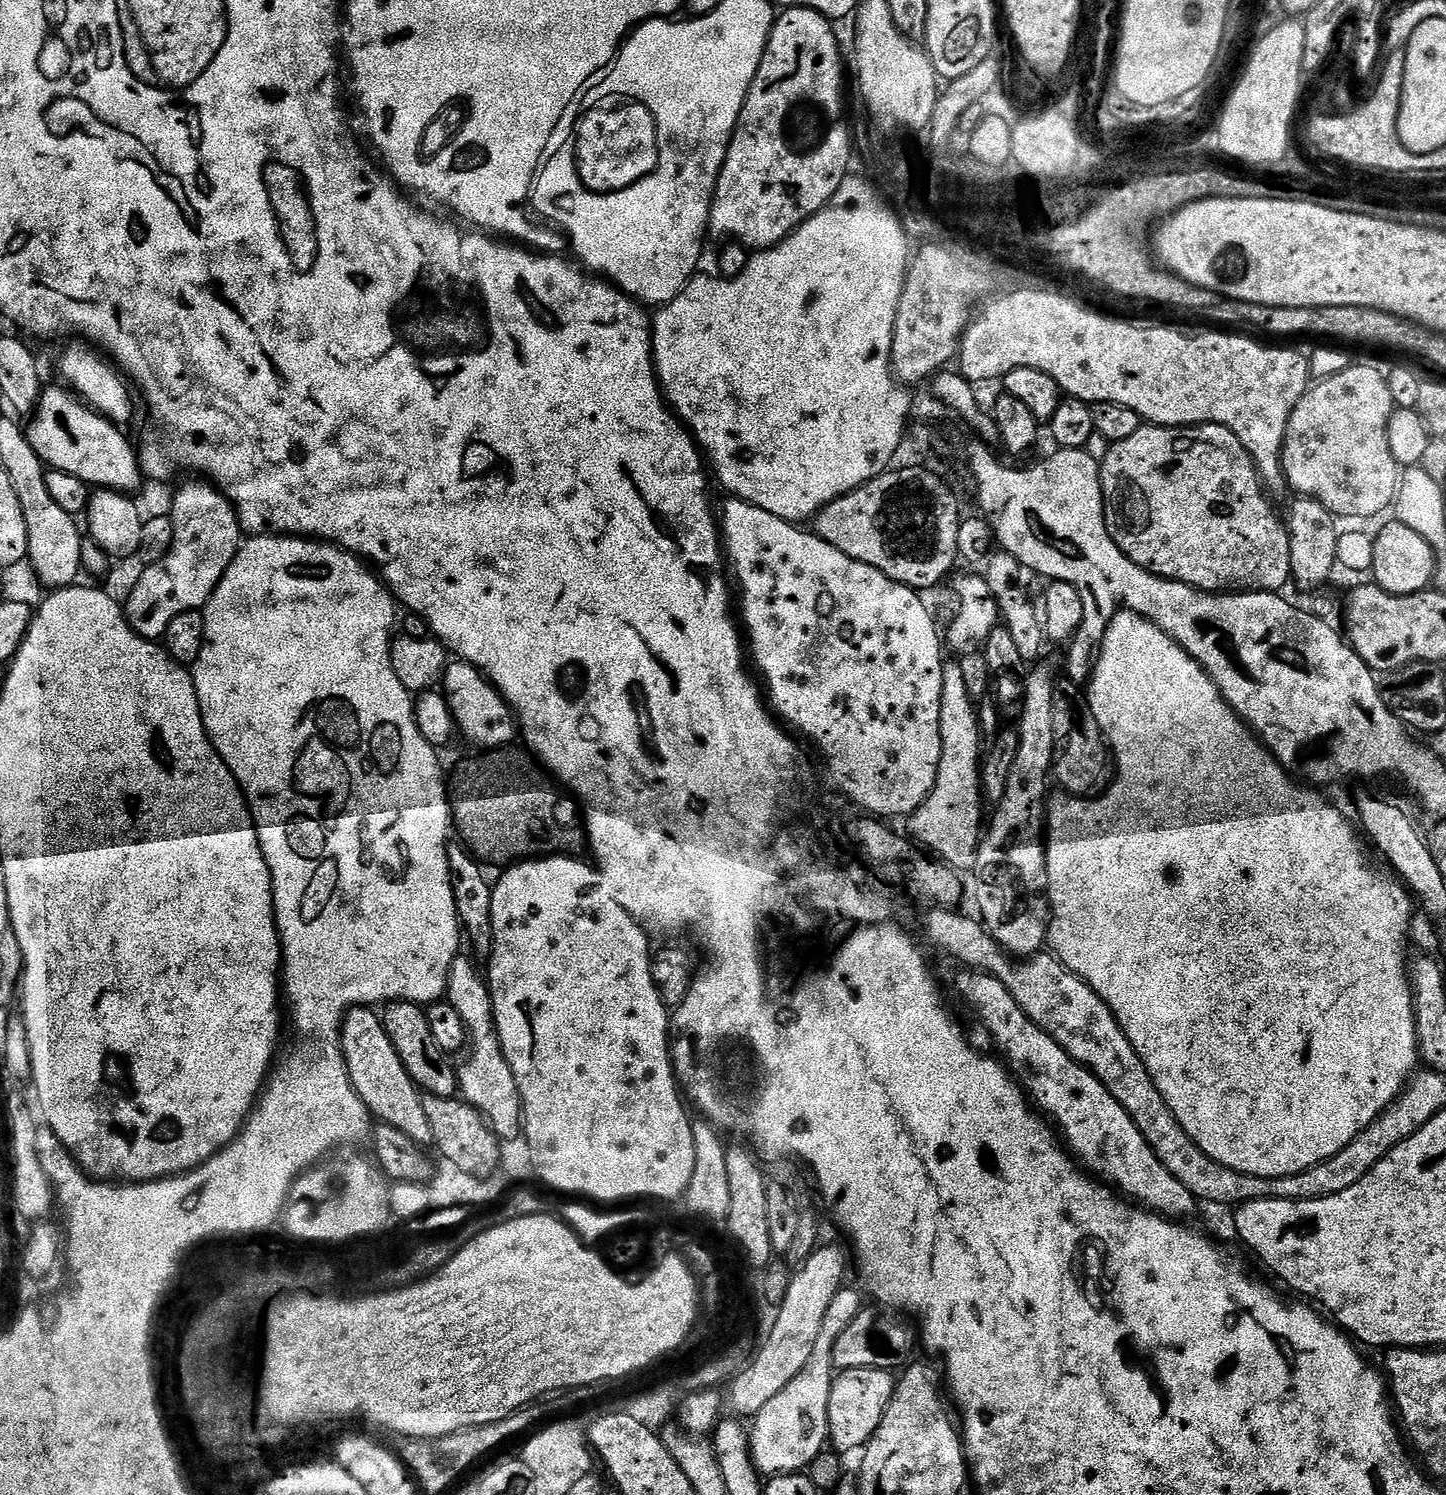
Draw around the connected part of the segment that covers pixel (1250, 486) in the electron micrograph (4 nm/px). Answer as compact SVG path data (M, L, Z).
M1141 423L1130 438L1122 438L1122 442L1110 444L1104 460L1099 461L1099 480L1104 487L1105 522L1108 523L1110 538L1121 548L1122 554L1130 558L1138 566L1142 566L1150 574L1161 576L1167 580L1177 580L1189 584L1191 588L1199 588L1202 592L1217 594L1239 594L1242 592L1275 592L1290 584L1292 567L1290 566L1290 538L1285 521L1272 509L1270 499L1259 474L1256 463L1250 458L1248 447L1236 437L1229 428L1217 424L1201 424L1194 428L1164 428L1161 424Z

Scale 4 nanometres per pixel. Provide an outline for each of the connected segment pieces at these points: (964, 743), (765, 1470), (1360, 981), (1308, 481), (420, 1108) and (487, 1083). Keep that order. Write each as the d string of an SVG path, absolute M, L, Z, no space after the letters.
M945 663L942 674L942 758L938 762L938 774L932 787L931 794L924 800L924 805L919 810L907 817L907 835L917 844L925 844L932 852L937 852L939 859L944 864L956 866L960 860L960 848L965 848L968 854L975 853L977 844L980 843L982 825L986 820L986 804L982 799L982 783L980 771L982 769L982 748L980 752L980 720L976 717L977 705L968 696L966 682L963 681L962 670L959 663Z
M849 1286L843 1287L830 1302L826 1315L822 1318L813 1353L803 1367L802 1374L794 1378L777 1397L766 1402L766 1406L753 1417L749 1448L757 1471L764 1476L794 1474L804 1470L827 1445L829 1439L828 1414L829 1396L834 1379L833 1350L834 1343L842 1331L862 1311L864 1302L861 1296Z
M1121 610L1109 622L1105 638L1100 644L1100 655L1095 657L1096 666L1092 672L1086 691L1088 701L1094 710L1094 718L1098 718L1098 726L1102 726L1104 739L1111 755L1116 755L1116 781L1107 785L1108 792L1101 791L1095 798L1081 798L1069 795L1068 800L1053 799L1046 809L1046 870L1048 871L1048 901L1052 907L1052 918L1048 922L1047 947L1053 956L1070 969L1076 976L1081 976L1094 991L1100 995L1102 1002L1116 1016L1118 1026L1130 1038L1130 1046L1138 1050L1138 1058L1146 1066L1158 1094L1166 1102L1166 1106L1178 1118L1182 1130L1199 1146L1214 1162L1222 1166L1230 1166L1230 1170L1238 1170L1242 1174L1254 1174L1258 1178L1282 1178L1290 1174L1298 1174L1302 1170L1310 1170L1310 1166L1318 1166L1326 1162L1326 1158L1334 1158L1374 1118L1378 1118L1397 1100L1404 1090L1405 1084L1412 1079L1418 1068L1418 1049L1416 1046L1416 1015L1412 1001L1412 986L1410 983L1410 956L1404 951L1408 948L1408 927L1412 924L1413 897L1407 887L1395 875L1383 872L1372 865L1370 857L1364 853L1365 841L1358 835L1353 821L1343 816L1332 804L1327 804L1319 796L1317 789L1297 782L1287 772L1282 764L1276 761L1271 752L1260 743L1255 732L1241 720L1240 716L1224 701L1220 687L1209 678L1208 673L1200 665L1199 659L1187 652L1176 640L1169 636L1147 615L1131 610Z
M1353 363L1341 373L1327 377L1325 380L1313 383L1308 391L1294 406L1290 414L1290 422L1286 426L1286 438L1284 439L1284 449L1282 450L1282 462L1284 463L1284 476L1288 479L1288 487L1297 497L1317 500L1330 510L1333 516L1343 518L1349 516L1352 520L1368 520L1371 516L1380 516L1384 511L1391 509L1396 503L1396 493L1400 491L1400 482L1402 479L1402 469L1398 462L1390 454L1390 438L1388 437L1388 423L1392 417L1394 405L1390 398L1390 386L1388 385L1387 375L1376 368L1371 368L1368 364Z
M360 1005L351 1008L345 1015L343 1026L340 1028L340 1044L343 1046L344 1061L347 1063L348 1077L355 1088L355 1092L363 1098L371 1115L376 1115L385 1124L390 1124L396 1129L402 1130L410 1138L414 1138L416 1144L431 1145L433 1131L430 1120L426 1116L426 1110L422 1102L420 1090L409 1076L405 1064L401 1062L395 1047L393 1046L384 1026L381 1015L369 1005Z
M449 979L446 1000L464 1019L470 1041L462 1056L464 1061L458 1064L458 1092L464 1103L481 1112L501 1141L508 1142L521 1135L524 1103L520 1100L516 1079L506 1062L504 1051L500 1048L500 1040L496 1037L492 992L483 979L456 979Z

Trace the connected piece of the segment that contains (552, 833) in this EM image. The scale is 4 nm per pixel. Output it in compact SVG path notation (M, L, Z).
M516 747L493 748L472 754L476 756L458 761L456 769L450 772L448 803L455 831L460 831L459 839L477 861L489 860L499 866L511 866L545 856L579 857L580 851L586 848L586 829L577 801L537 763L527 747Z

